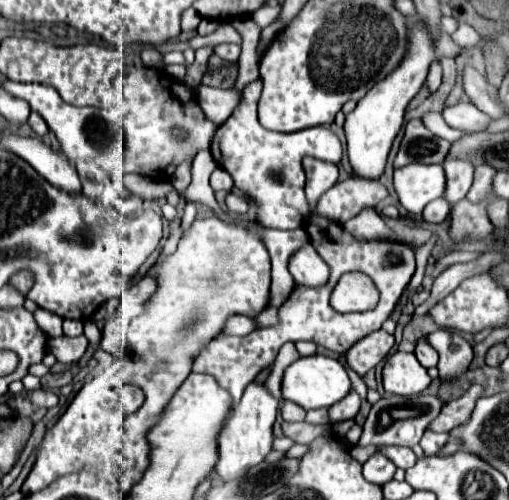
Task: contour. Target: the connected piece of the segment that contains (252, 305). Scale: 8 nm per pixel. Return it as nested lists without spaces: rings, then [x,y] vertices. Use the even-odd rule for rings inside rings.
[[[219,217],[197,219],[193,225],[183,233],[175,253],[157,261],[153,269],[147,271],[157,281],[157,291],[145,301],[145,311],[135,317],[129,325],[129,383],[137,385],[145,393],[145,403],[131,415],[125,417],[125,453],[129,465],[149,463],[149,443],[145,439],[147,431],[155,425],[161,417],[163,409],[171,401],[177,387],[187,379],[191,373],[191,365],[195,357],[215,339],[231,315],[245,315],[257,317],[269,305],[269,287],[271,287],[271,261],[269,253],[265,255],[265,243],[261,235],[253,229],[243,225],[225,223]]]

